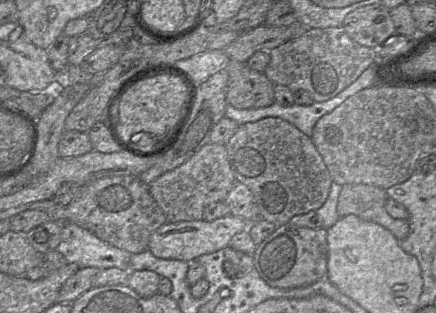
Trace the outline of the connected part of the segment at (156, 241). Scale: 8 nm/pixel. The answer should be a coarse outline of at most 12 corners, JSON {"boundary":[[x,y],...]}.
{"boundary":[[230,214],[165,223],[148,250],[194,261],[228,247],[250,224]]}

